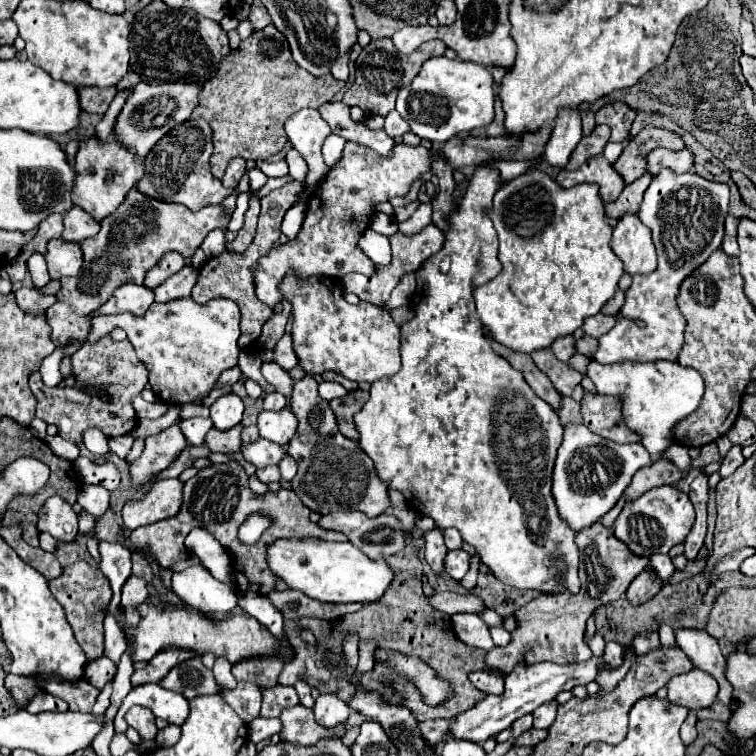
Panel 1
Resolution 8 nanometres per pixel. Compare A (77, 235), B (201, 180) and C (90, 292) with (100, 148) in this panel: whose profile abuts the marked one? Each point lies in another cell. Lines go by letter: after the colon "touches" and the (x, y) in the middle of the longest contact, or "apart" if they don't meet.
A: touches (87, 213)
B: touches (143, 174)
C: touches (118, 207)

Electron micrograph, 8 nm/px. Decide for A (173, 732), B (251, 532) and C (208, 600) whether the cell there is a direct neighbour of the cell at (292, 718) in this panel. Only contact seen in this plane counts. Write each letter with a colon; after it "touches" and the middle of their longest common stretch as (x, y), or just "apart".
A: apart
B: apart
C: apart

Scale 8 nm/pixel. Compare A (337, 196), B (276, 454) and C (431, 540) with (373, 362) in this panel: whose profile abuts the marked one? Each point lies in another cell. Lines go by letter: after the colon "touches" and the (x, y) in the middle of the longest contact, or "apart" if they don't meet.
A: touches (296, 278)
B: apart
C: apart

